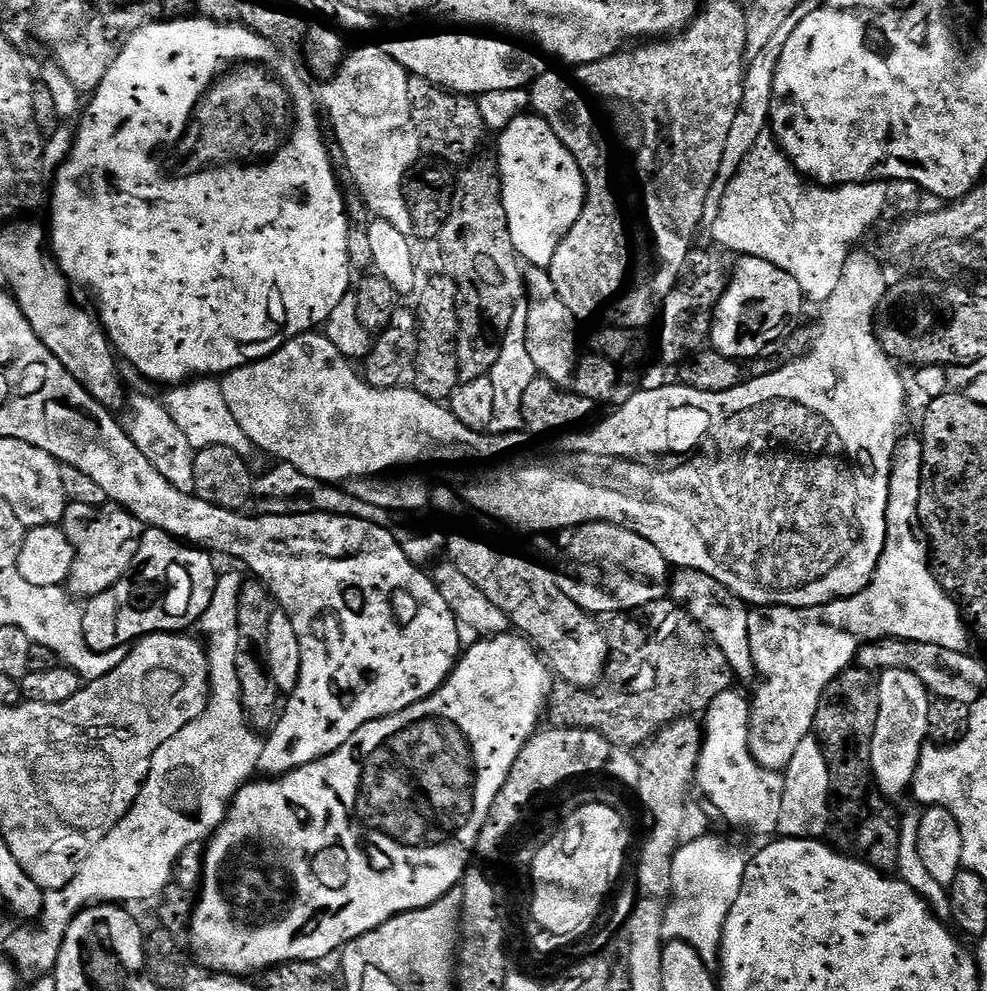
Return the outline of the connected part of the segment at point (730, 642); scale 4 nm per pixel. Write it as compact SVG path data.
M689 568L677 571L670 580L670 596L680 607L686 609L693 620L696 620L708 632L708 637L726 654L726 662L730 662L733 677L737 681L753 679L756 667L752 661L750 638L748 637L749 605L740 600L722 582L710 578L710 574L702 574Z

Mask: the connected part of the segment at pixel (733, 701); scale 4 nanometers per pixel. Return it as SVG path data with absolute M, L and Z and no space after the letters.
M736 690L714 698L702 716L702 743L695 783L704 792L703 797L720 810L725 823L754 828L758 834L772 836L779 831L784 777L779 772L766 770L757 761L750 747L749 715L749 701L743 700Z

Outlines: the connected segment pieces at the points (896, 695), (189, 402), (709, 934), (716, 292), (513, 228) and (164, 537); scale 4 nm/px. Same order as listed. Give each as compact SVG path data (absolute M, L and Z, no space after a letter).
M887 668L879 675L879 710L875 723L874 738L871 739L871 766L875 787L880 787L879 795L884 798L900 796L907 793L916 777L917 763L920 761L921 750L925 745L929 730L929 706L931 695L925 684L912 671L901 668Z
M193 378L187 382L181 382L167 389L168 397L163 397L162 403L168 409L170 418L186 434L193 450L209 448L210 446L226 446L230 450L241 454L249 451L250 445L242 426L230 414L230 408L226 406L224 391L219 383L212 378Z
M700 836L697 840L681 843L673 858L673 888L672 897L665 910L665 921L662 922L662 940L681 940L698 950L702 962L709 966L720 963L720 943L726 926L726 918L738 902L738 894L744 885L744 869L746 856L743 856L736 848L728 848L724 840L716 836Z
M693 247L688 254L688 263L682 279L676 287L663 297L658 308L658 324L660 320L660 337L654 344L660 347L660 356L668 364L679 365L681 361L701 351L709 343L712 335L712 322L716 304L728 288L730 268L719 249Z
M521 114L515 116L505 128L499 129L498 136L500 141L496 144L496 152L500 155L498 159L498 177L500 180L500 201L504 203L504 213L506 214L506 222L508 223L508 233L510 234L510 242L512 250L516 253L521 261L527 262L532 266L546 266L554 258L554 250L560 244L560 240L567 232L572 229L572 224L580 216L580 211L584 209L584 176L581 175L579 168L566 150L566 146L562 146L562 142L550 130L550 126L544 121L541 116L535 114Z
M145 527L124 577L83 605L82 630L86 646L95 652L112 654L117 651L115 648L123 649L157 632L180 634L191 629L188 628L191 624L192 627L199 625L214 596L218 575L218 568L212 565L211 559L213 557L205 549L181 542L163 527Z

